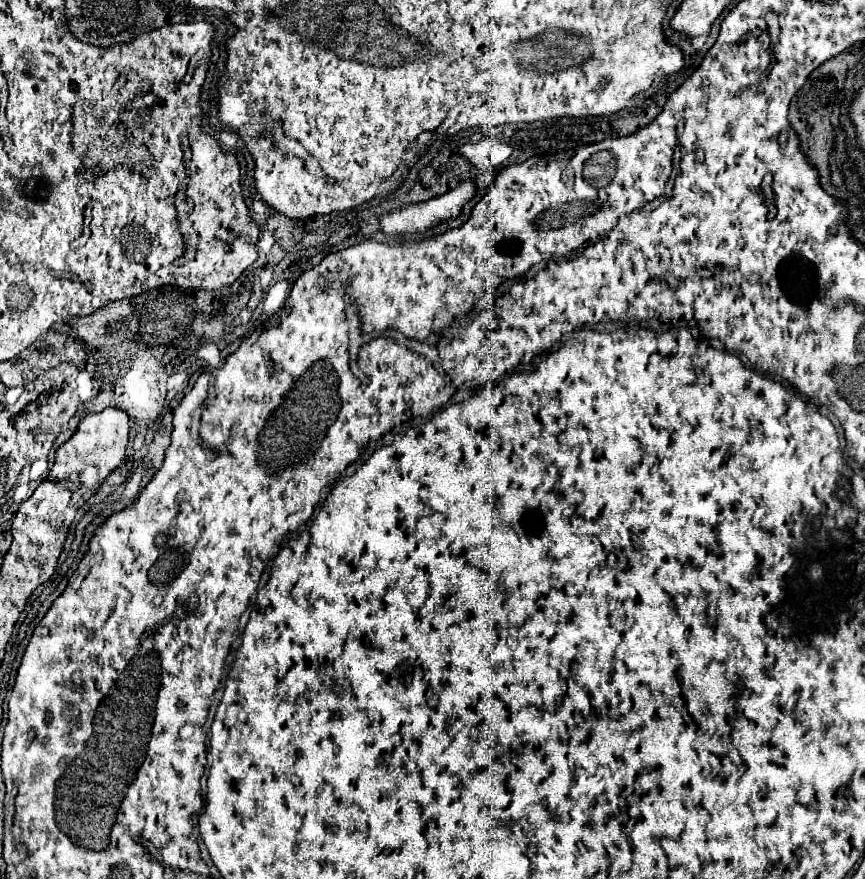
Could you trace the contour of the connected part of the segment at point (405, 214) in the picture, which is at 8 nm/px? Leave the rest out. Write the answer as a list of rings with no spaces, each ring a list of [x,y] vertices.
[[[464,181],[456,189],[448,191],[442,197],[434,197],[430,201],[414,203],[402,209],[394,209],[380,217],[380,227],[386,235],[398,233],[416,233],[424,231],[438,221],[446,221],[450,217],[458,217],[464,203],[474,195],[474,183]]]

